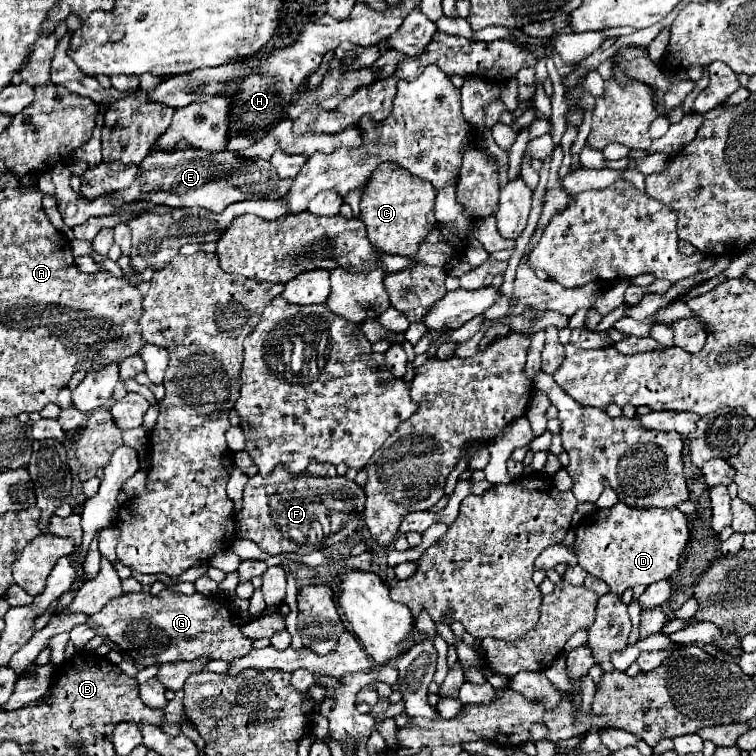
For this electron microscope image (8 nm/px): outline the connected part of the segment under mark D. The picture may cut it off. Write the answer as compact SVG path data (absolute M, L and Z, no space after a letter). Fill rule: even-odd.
M619 501L609 509L595 509L591 515L585 515L575 529L573 547L579 565L603 579L613 593L621 595L635 585L669 579L679 565L687 539L687 517L679 509L635 509Z

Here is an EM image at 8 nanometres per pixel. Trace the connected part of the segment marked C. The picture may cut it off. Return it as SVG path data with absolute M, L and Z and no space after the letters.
M381 163L373 177L363 187L361 197L361 221L367 227L369 241L381 251L401 257L415 257L421 241L431 233L433 225L437 225L433 217L433 201L435 187L419 177L413 177L409 171L403 171L399 165Z

